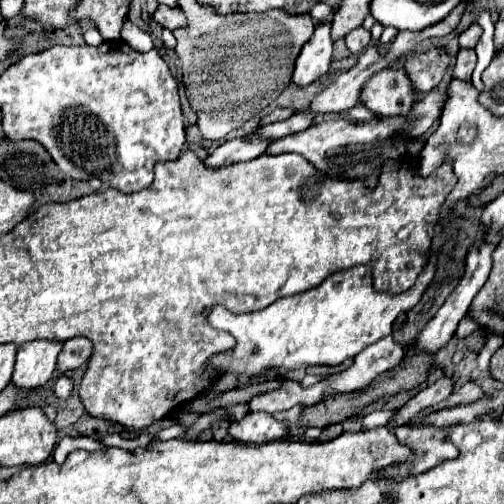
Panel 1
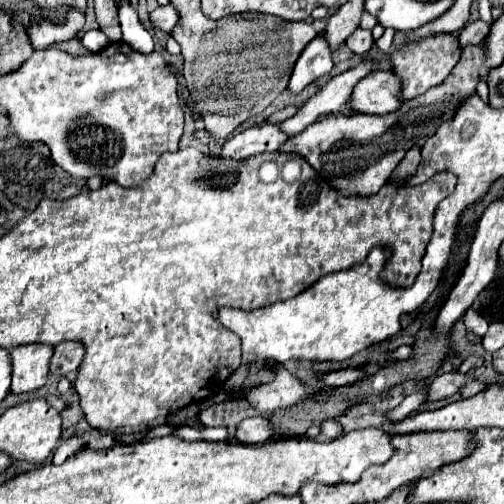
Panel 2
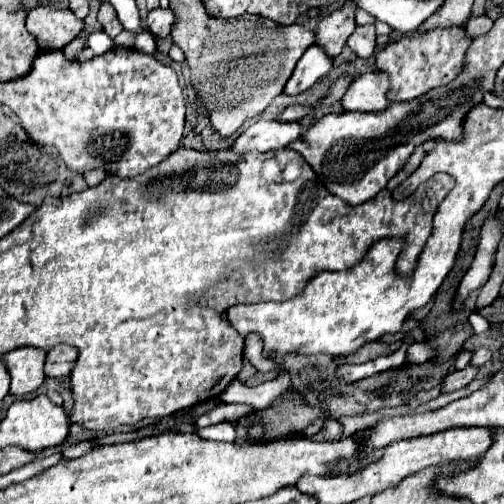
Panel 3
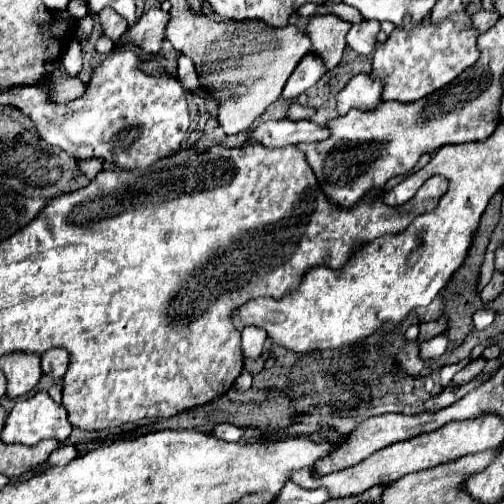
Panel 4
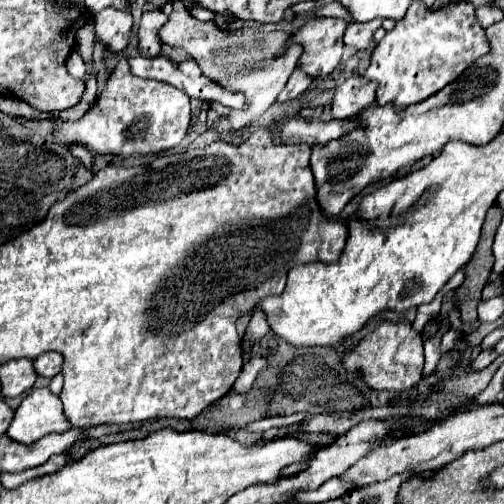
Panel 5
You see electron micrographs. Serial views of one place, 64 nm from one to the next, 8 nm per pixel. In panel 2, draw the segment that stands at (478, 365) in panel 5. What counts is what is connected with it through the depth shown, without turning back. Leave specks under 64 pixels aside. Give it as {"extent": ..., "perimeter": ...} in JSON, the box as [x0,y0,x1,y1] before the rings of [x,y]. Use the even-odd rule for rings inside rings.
{"extent":[428,372,468,402],"perimeter":[[[448,372],[448,374],[440,374],[434,378],[434,382],[428,386],[428,402],[434,402],[434,400],[442,400],[442,398],[448,398],[452,394],[456,394],[462,384],[468,380],[466,374],[460,374],[460,372]]]}

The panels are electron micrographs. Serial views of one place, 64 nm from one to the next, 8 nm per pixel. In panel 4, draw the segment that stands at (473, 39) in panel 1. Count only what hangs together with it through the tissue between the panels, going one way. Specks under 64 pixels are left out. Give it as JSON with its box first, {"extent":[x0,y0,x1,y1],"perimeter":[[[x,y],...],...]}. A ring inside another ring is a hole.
{"extent":[472,10,500,32],"perimeter":[[[478,10],[478,12],[472,16],[474,26],[478,28],[478,32],[486,32],[488,28],[492,28],[498,18],[500,18],[498,10]]]}

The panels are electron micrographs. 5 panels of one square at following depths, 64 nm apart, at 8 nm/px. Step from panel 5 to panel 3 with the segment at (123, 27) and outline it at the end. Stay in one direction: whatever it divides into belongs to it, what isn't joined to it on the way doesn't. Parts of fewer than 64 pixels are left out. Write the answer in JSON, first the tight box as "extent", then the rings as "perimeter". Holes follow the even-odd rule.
{"extent":[98,4,124,38],"perimeter":[[[102,4],[100,6],[100,12],[98,12],[98,20],[104,28],[104,32],[110,36],[110,38],[116,38],[124,28],[116,16],[116,10],[110,6],[110,4]]]}

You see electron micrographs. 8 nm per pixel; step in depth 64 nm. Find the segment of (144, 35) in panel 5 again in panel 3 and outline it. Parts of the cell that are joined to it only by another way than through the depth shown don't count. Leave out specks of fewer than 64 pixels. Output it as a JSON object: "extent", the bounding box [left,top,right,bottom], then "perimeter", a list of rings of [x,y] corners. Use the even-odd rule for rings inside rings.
{"extent":[142,8,174,38],"perimeter":[[[156,8],[156,10],[150,10],[148,16],[146,16],[146,24],[142,24],[142,30],[150,32],[154,38],[166,38],[170,34],[170,28],[172,28],[172,22],[174,22],[174,12],[170,8]]]}

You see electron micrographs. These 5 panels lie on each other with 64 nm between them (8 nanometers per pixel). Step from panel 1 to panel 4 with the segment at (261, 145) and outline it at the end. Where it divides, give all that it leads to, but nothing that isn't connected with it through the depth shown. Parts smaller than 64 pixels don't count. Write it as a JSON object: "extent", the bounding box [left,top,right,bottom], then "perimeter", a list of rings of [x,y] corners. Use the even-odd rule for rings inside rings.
{"extent":[248,120,330,148],"perimeter":[[[270,120],[260,124],[248,134],[248,140],[258,140],[266,148],[282,148],[300,142],[320,142],[330,136],[326,124],[316,124],[312,120]]]}

